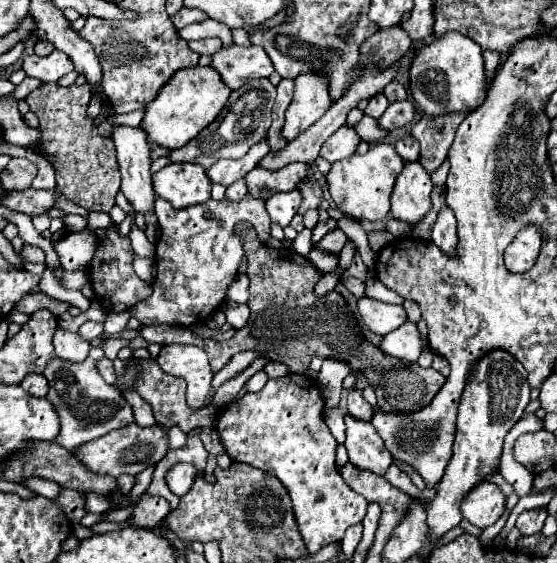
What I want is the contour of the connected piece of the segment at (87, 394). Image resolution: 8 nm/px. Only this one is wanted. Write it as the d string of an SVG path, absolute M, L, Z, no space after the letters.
M91 347L91 353L85 361L63 361L59 357L49 359L43 375L49 381L49 393L47 399L55 403L55 409L59 411L61 419L61 433L57 443L65 447L67 451L75 453L83 443L99 439L107 435L113 429L121 429L125 425L133 423L133 411L131 405L123 399L119 389L115 385L107 385L103 377L97 373L97 359L101 359L105 353L97 347Z

